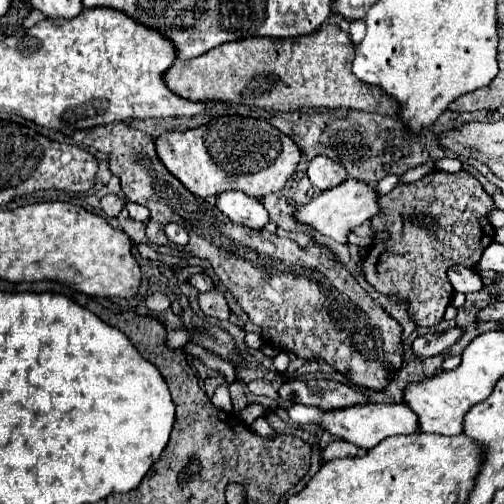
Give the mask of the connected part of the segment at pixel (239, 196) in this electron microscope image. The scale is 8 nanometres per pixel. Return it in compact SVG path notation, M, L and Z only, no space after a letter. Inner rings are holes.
M223 192L217 196L217 208L231 220L255 230L261 230L269 222L269 214L259 198L245 192Z

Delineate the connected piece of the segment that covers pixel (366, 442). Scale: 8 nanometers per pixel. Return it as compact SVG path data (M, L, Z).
M367 402L367 404L349 406L349 408L341 408L341 410L319 410L317 406L295 404L289 410L289 418L299 426L315 424L323 432L327 432L327 434L331 434L339 440L351 442L359 448L373 448L389 436L413 434L417 430L417 416L413 416L413 412L407 410L405 404L373 404L373 402Z

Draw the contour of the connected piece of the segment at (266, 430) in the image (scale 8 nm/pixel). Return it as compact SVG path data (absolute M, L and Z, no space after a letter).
M260 417L254 421L250 428L260 436L276 436L277 434L264 417Z

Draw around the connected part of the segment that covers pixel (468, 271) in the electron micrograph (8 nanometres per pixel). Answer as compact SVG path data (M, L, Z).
M453 266L453 268L447 272L447 276L449 276L449 282L453 284L455 292L469 294L469 292L481 290L481 286L483 286L479 274L477 274L473 268L459 268L459 266Z

